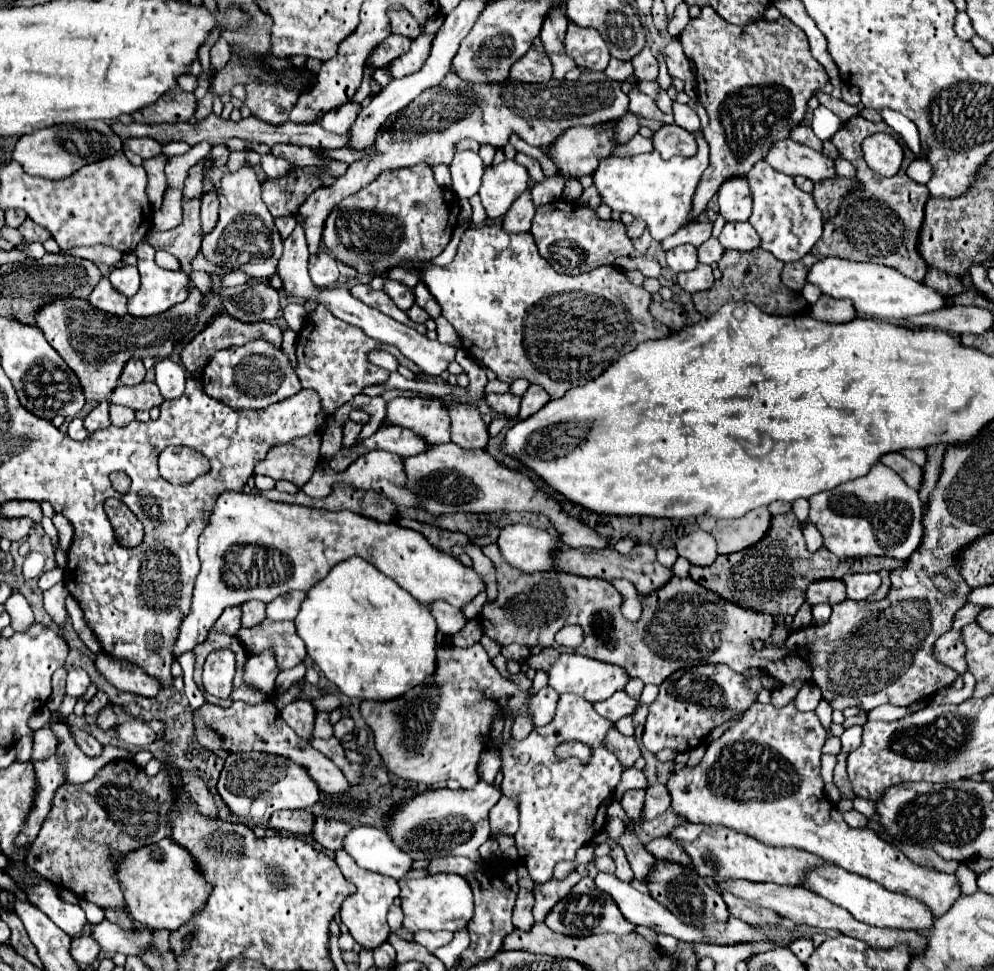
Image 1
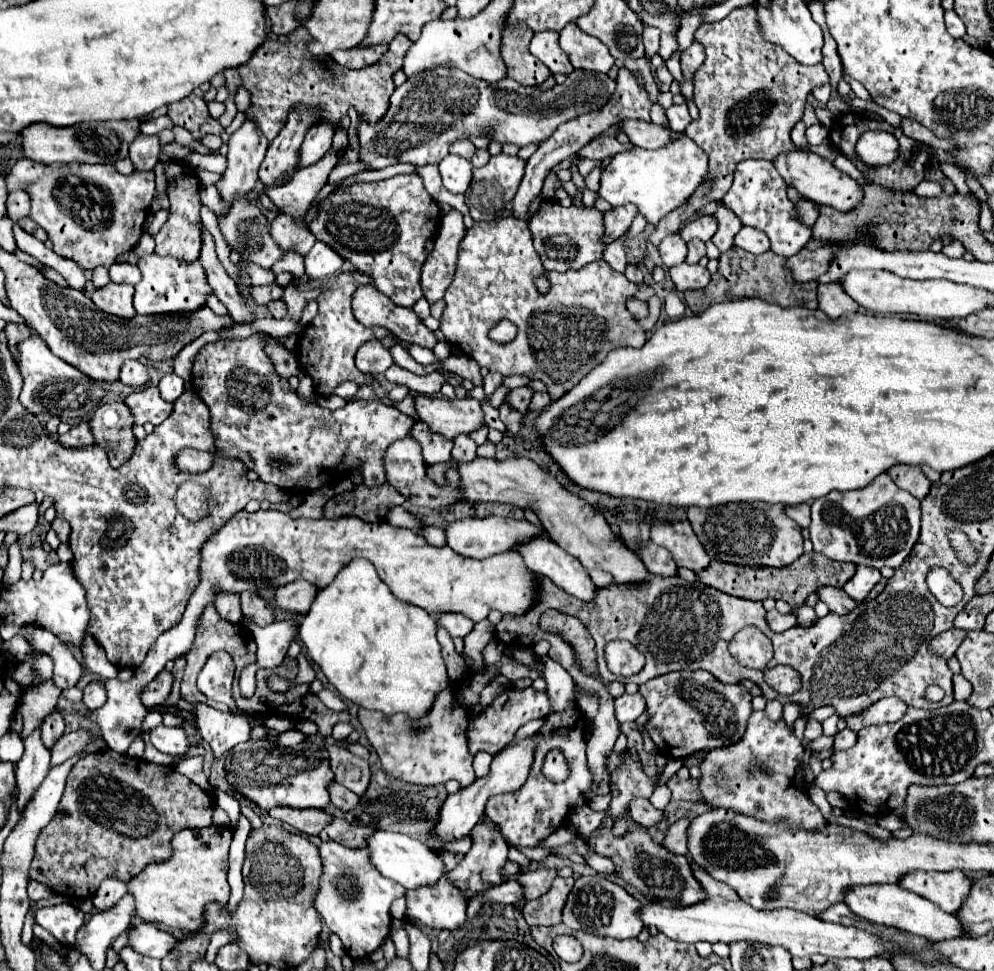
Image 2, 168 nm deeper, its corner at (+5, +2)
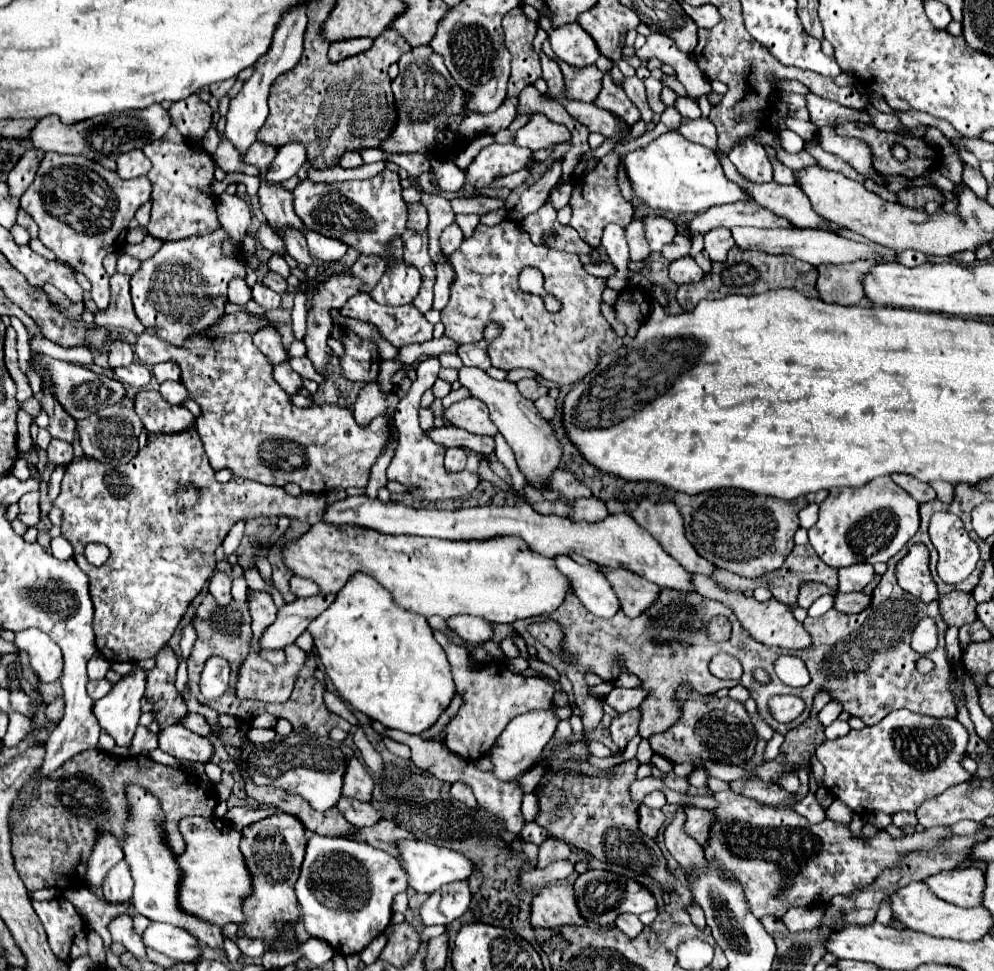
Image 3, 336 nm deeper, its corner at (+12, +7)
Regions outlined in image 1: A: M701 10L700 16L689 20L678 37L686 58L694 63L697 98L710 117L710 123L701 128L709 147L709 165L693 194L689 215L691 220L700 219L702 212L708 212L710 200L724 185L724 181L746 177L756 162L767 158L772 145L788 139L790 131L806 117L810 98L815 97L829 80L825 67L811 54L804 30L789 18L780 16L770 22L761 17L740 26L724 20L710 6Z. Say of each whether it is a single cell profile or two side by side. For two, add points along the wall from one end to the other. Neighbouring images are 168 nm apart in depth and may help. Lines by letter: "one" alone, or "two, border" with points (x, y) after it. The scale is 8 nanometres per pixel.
A: one

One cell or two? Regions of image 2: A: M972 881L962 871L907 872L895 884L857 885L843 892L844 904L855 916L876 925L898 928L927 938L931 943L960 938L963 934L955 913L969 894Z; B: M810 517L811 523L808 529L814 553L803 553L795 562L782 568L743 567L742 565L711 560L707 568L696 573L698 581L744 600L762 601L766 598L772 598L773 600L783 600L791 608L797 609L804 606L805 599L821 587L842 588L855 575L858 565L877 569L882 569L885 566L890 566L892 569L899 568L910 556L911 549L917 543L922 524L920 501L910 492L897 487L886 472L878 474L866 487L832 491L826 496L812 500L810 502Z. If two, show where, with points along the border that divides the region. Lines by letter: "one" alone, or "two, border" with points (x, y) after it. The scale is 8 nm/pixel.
A: two, border (897, 884), (922, 895), (945, 911), (954, 913)
B: two, border (814, 553), (819, 552), (832, 559), (851, 562), (857, 565)

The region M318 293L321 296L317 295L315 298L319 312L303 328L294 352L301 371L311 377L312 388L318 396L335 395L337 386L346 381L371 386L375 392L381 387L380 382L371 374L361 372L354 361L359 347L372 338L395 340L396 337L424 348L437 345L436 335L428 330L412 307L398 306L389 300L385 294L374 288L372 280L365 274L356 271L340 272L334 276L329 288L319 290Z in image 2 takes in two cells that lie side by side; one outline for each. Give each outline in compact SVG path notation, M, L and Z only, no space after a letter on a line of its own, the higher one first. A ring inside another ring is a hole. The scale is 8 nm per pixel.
M356 271L340 272L334 276L332 285L324 291L319 290L321 296L315 296L319 312L317 316L303 328L303 332L297 338L295 356L299 362L301 371L311 377L316 395L333 396L335 389L342 382L353 381L358 385L368 385L376 392L381 384L371 374L361 372L355 366L355 354L364 342L372 338L391 338L395 340L395 334L382 327L368 327L357 321L352 312L352 296L357 287L372 284L373 282L365 274Z
M372 284L357 287L352 296L352 312L357 321L364 326L387 328L399 340L418 344L424 348L433 348L437 345L436 335L430 329L428 330L412 307L398 306L389 300L385 294L376 290Z

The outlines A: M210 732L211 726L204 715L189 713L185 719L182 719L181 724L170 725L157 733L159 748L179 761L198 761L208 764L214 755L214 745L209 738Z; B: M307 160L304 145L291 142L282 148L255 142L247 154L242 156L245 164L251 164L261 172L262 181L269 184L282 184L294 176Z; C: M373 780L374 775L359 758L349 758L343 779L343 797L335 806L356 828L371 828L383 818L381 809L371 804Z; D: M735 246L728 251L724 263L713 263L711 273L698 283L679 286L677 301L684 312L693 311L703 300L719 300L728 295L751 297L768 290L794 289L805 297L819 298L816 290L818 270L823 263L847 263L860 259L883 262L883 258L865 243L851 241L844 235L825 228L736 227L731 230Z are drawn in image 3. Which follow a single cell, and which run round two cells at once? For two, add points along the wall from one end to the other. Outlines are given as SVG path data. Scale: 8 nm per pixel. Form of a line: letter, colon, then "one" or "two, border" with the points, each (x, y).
A: two, border (181, 724), (184, 724), (190, 730), (200, 735), (209, 736)
B: two, border (277, 148), (275, 156), (266, 171), (261, 175)
C: two, border (343, 797), (347, 796), (370, 802)
D: two, border (735, 246), (773, 254), (790, 254), (816, 266)

